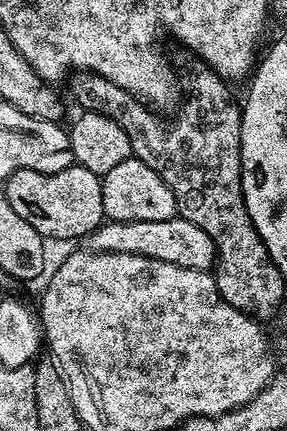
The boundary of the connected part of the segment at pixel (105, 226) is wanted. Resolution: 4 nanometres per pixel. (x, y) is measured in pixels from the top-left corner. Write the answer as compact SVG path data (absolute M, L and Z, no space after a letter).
M180 217L167 221L137 221L127 223L102 222L87 237L90 251L103 253L135 253L143 257L151 257L155 261L171 261L171 265L183 265L183 269L199 269L212 272L219 256L213 239Z

